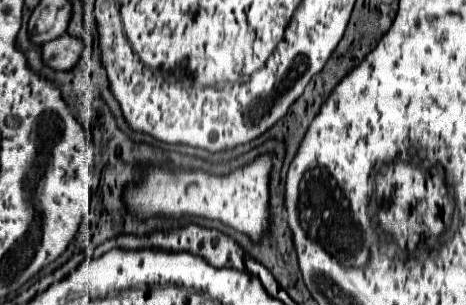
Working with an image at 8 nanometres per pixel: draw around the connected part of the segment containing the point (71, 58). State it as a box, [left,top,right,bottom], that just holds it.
[42,35,86,71]

